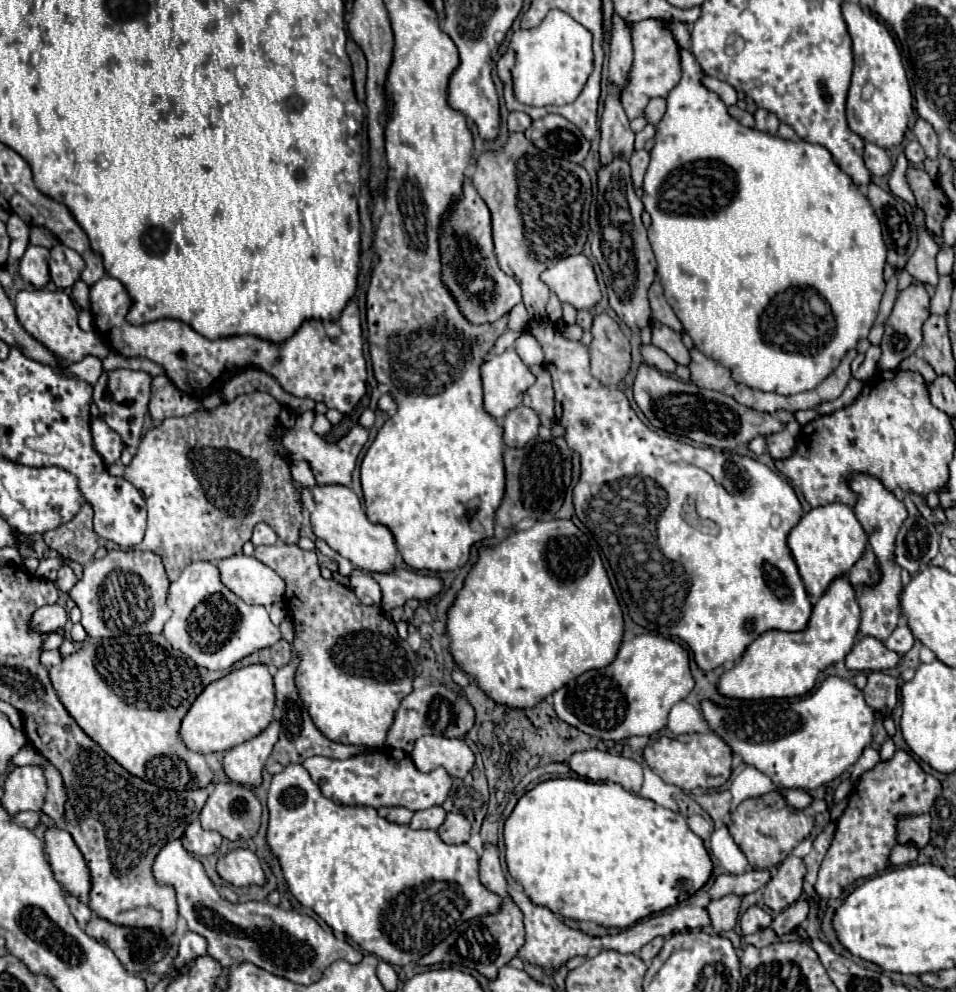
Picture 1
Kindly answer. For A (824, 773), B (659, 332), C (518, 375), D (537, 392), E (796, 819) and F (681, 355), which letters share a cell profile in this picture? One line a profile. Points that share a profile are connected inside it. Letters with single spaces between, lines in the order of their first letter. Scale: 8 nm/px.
A
B F
C
D
E

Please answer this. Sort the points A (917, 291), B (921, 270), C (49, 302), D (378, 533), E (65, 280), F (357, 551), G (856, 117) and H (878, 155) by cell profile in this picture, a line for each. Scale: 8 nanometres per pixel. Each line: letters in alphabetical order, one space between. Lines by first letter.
A
B
C
D F
E
G
H

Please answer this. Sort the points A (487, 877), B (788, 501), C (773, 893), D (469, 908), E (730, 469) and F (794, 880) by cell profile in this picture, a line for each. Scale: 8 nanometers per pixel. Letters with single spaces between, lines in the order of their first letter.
A
B E
C F
D

